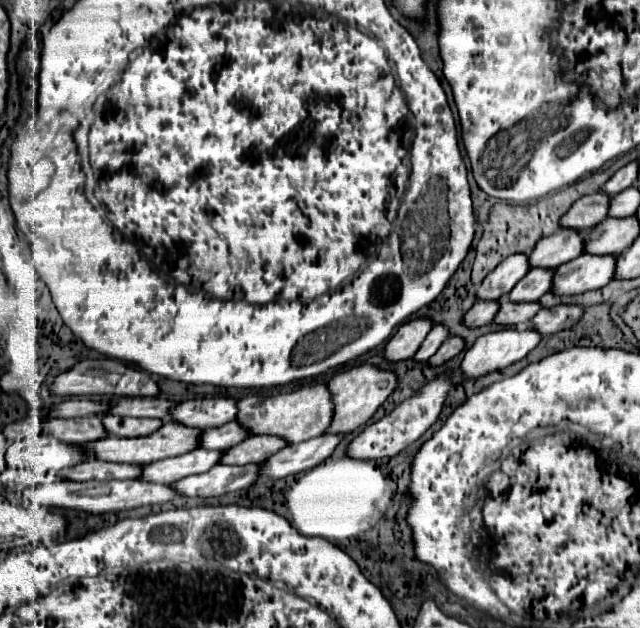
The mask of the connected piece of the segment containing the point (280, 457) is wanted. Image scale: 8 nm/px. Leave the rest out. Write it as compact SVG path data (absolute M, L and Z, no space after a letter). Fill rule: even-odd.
M322 434L314 440L306 440L302 444L292 444L282 450L278 450L274 456L266 458L258 466L258 478L286 478L290 474L306 472L318 464L322 464L338 446L342 436L330 436Z

